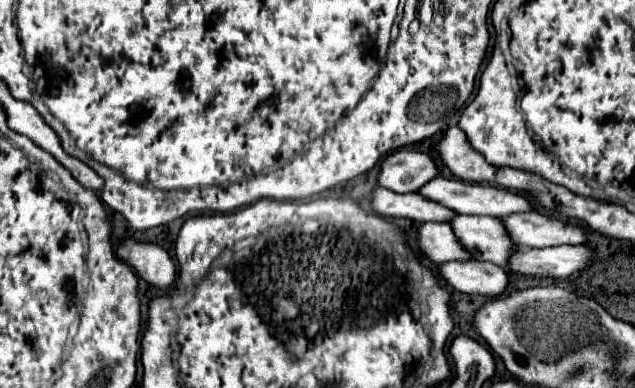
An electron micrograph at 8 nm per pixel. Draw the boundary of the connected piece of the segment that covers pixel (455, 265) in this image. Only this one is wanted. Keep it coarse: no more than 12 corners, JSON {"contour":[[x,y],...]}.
{"contour":[[446,262],[460,292],[498,298],[508,272],[492,262]]}

